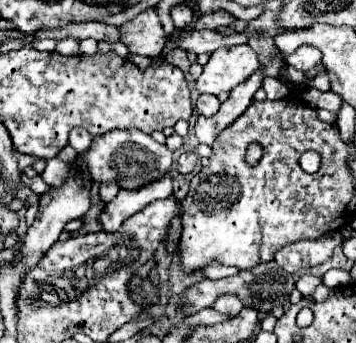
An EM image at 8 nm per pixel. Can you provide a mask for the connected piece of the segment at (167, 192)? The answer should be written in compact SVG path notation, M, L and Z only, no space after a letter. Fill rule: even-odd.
M171 175L161 177L161 181L153 181L153 185L143 185L143 189L121 189L115 199L111 199L105 207L105 211L101 213L101 223L105 231L117 231L121 227L121 223L141 211L145 205L171 197L173 193L173 179Z

